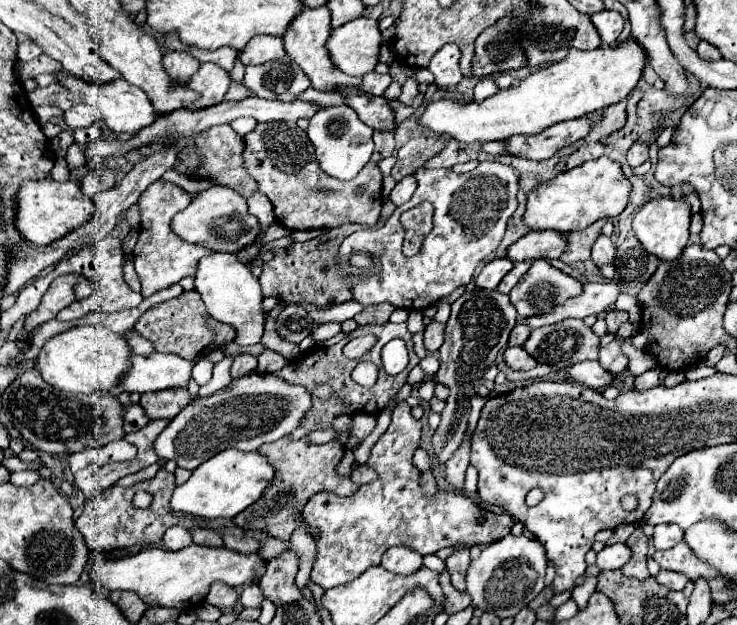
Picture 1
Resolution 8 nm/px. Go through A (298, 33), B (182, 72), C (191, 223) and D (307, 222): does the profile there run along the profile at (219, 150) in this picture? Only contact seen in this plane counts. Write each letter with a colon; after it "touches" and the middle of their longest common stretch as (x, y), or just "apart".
A: apart
B: apart
C: touches (233, 189)
D: touches (245, 167)

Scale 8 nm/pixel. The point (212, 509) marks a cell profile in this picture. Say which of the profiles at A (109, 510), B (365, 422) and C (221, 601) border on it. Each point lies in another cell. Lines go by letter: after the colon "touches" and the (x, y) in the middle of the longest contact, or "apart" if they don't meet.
A: touches (170, 499)
B: apart
C: apart

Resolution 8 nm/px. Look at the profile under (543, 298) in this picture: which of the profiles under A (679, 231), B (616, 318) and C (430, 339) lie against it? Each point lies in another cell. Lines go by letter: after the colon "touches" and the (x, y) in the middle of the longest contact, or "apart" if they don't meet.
A: apart
B: apart
C: apart

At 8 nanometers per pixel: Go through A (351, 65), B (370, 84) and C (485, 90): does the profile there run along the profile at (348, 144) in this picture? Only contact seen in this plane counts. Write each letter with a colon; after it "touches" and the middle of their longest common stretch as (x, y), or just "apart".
A: apart
B: apart
C: apart

